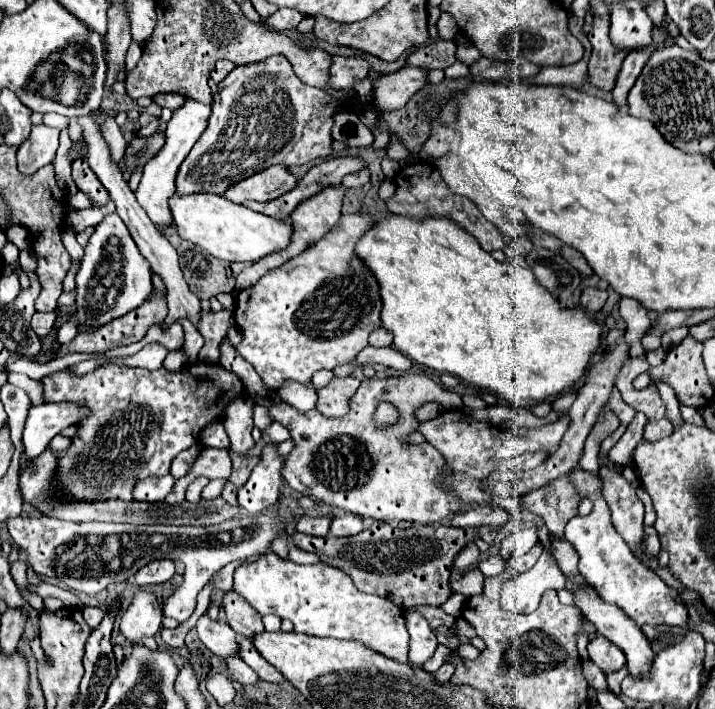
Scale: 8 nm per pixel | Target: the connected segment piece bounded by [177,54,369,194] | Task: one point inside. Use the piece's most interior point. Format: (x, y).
(259, 112)

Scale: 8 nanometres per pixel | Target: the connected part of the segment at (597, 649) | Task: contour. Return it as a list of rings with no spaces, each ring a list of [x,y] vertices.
[[[595,636],[595,638],[589,642],[587,650],[589,650],[589,658],[591,658],[605,674],[617,672],[617,670],[621,670],[621,668],[625,666],[625,656],[623,656],[623,652],[621,652],[615,644],[611,644],[607,638],[603,638],[603,636]]]

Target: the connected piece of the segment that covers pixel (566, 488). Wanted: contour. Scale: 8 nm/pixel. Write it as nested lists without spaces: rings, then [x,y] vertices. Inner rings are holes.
[[[567,474],[567,476],[551,482],[549,486],[529,492],[523,498],[523,508],[531,514],[541,516],[545,526],[549,528],[549,532],[561,538],[565,524],[573,516],[577,516],[579,500],[581,498],[573,490],[571,474]]]

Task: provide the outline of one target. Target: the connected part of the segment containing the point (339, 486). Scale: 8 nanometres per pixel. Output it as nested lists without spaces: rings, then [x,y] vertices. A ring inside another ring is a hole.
[[[411,372],[401,374],[401,378],[363,380],[357,394],[351,398],[351,412],[337,420],[317,410],[299,414],[299,410],[287,406],[287,402],[273,404],[271,418],[287,426],[295,440],[295,448],[285,458],[283,476],[287,480],[303,480],[303,488],[295,488],[299,492],[303,490],[303,496],[381,522],[407,520],[433,524],[471,510],[473,506],[469,502],[463,502],[449,490],[447,480],[451,478],[451,470],[439,450],[429,442],[417,446],[407,442],[407,436],[419,426],[415,412],[425,402],[443,402],[445,408],[463,406],[459,394],[435,384],[425,374]],[[379,402],[391,402],[399,410],[399,422],[395,422],[395,426],[375,426],[375,406],[379,406]],[[441,486],[445,486],[445,490]]]

